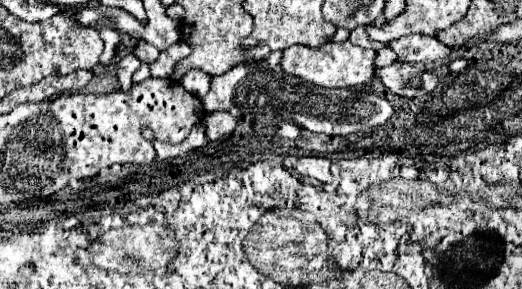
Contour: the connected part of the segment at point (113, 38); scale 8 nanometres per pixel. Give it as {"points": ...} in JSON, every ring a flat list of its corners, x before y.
{"points":[[103,26,99,29,99,34,104,42,104,50,100,56,100,64,109,64,115,55,118,44,120,44,119,33,117,30]]}

